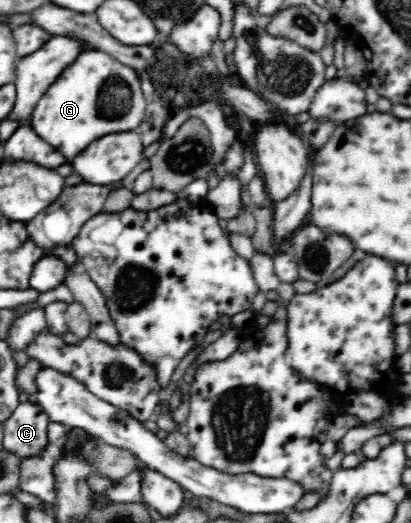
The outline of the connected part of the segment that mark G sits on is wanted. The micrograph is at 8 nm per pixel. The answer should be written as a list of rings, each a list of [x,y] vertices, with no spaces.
[[[85,48],[38,101],[30,115],[31,126],[69,162],[94,140],[107,134],[136,131],[141,126],[147,102],[143,100],[139,84],[139,76],[133,68],[127,70],[111,55]]]

